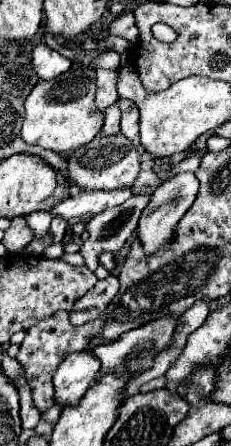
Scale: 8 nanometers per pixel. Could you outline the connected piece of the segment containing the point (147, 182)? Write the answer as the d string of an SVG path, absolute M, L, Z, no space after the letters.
M150 168L150 170L142 170L130 188L132 188L132 194L140 194L140 192L152 192L158 184L162 184L160 176L154 168Z

